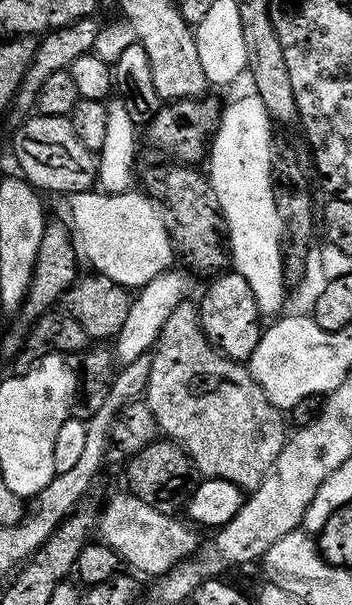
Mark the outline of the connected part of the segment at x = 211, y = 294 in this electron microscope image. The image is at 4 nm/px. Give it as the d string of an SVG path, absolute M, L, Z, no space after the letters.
M229 269L214 279L217 280L206 289L205 296L199 302L201 328L222 355L229 359L248 361L251 353L255 353L255 345L259 345L263 330L263 316L255 305L255 293L251 293L247 277L238 271Z

